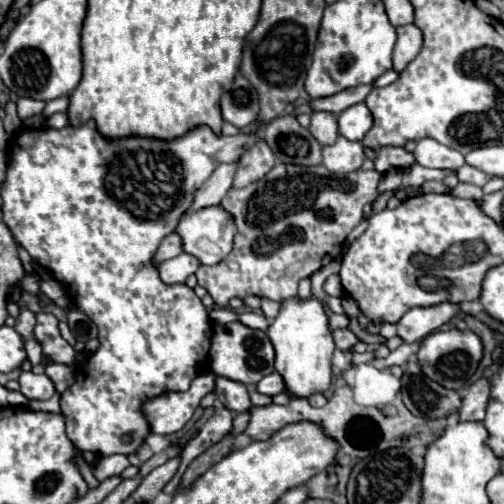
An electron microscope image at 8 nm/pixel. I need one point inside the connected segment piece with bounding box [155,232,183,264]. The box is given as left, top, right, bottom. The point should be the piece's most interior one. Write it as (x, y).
(171, 246)

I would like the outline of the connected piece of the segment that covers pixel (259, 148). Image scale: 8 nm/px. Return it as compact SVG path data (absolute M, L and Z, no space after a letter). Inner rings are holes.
M265 140L255 142L243 156L241 156L241 164L237 168L235 174L235 182L233 188L243 188L259 178L263 178L275 164L273 152L269 150Z

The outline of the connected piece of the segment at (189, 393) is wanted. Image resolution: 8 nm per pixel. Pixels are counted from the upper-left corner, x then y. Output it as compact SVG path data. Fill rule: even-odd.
M205 370L191 382L189 390L165 392L147 400L143 404L143 414L149 422L151 432L161 436L179 432L193 416L201 398L215 388L215 378L217 376L211 370Z

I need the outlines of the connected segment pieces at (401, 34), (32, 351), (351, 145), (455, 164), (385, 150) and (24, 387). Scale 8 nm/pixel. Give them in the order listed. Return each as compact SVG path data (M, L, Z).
M405 24L397 28L397 44L393 50L393 70L403 72L405 66L419 54L423 44L423 34L415 24Z
M31 338L31 340L25 342L25 350L27 350L27 356L29 356L29 360L33 364L39 364L42 361L42 347L35 338Z
M339 136L335 144L323 146L321 156L323 156L323 166L335 174L347 174L347 172L359 170L365 160L363 146L343 136Z
M421 138L417 142L417 148L413 154L421 166L429 166L429 168L457 170L465 164L465 156L461 152L457 152L449 146L443 146L433 138Z
M383 146L375 150L375 170L377 172L387 172L391 168L399 168L399 156L413 156L411 152L407 152L403 146Z
M21 372L19 376L21 392L29 400L47 400L55 394L55 384L47 374L33 374L33 372Z

